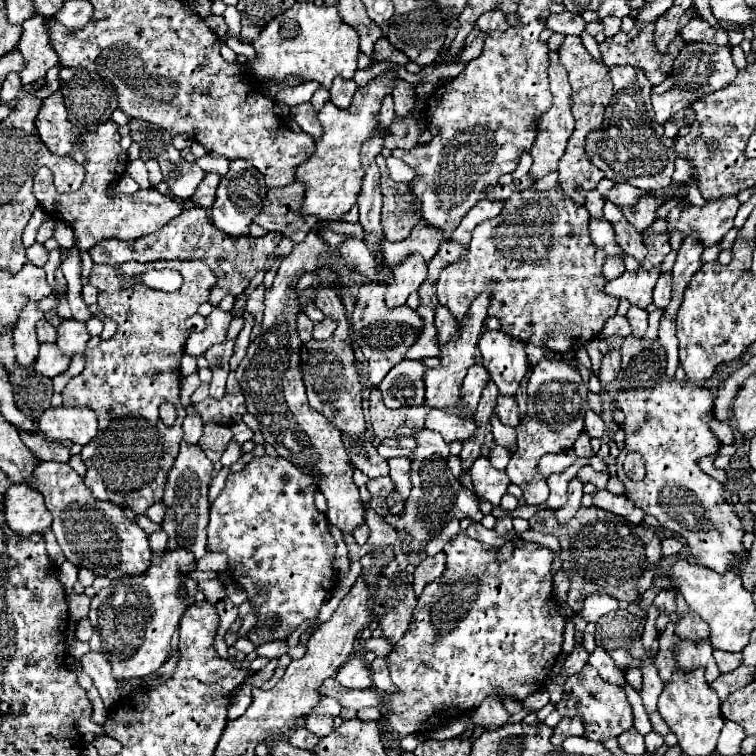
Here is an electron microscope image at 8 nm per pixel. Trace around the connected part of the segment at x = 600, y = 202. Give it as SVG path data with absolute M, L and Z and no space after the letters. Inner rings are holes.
M590 190L588 196L586 196L586 210L590 212L592 218L602 218L604 212L602 212L602 206L604 206L604 198L598 190Z

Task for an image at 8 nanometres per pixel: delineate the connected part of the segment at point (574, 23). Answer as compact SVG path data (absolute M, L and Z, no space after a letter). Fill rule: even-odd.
M560 12L560 14L550 14L546 20L546 26L552 32L560 32L560 34L574 34L580 36L580 32L584 30L584 18L580 14L574 12Z

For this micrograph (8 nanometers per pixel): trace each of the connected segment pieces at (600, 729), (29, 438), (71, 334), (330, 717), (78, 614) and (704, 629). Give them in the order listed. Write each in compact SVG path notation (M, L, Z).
M584 666L576 676L566 680L562 700L556 704L556 710L560 712L560 716L580 714L586 728L586 738L596 742L620 736L622 732L632 728L632 708L628 704L624 690L614 688L614 684L606 684L592 666Z
M20 432L22 442L26 444L26 448L30 448L34 452L34 456L38 460L52 460L52 462L68 462L70 458L70 450L64 448L60 442L54 440L46 440L42 434L34 432L34 434L24 434Z
M74 318L60 322L56 344L62 348L62 352L82 352L88 340L90 340L90 334L84 322L74 320Z
M324 698L322 704L318 704L318 708L314 708L314 712L306 718L306 728L318 738L328 736L334 730L334 718L340 716L340 710L342 706L338 700Z
M70 592L66 596L68 600L68 608L70 608L70 618L72 620L82 620L88 616L88 610L90 610L90 598L86 594L76 594L76 592Z
M682 596L678 598L678 616L680 622L676 624L676 634L682 640L708 640L708 624L688 608Z

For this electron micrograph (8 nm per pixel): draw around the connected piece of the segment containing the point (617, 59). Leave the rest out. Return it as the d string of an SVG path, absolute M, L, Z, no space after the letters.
M648 22L646 26L636 26L630 32L618 32L614 38L608 38L600 44L600 52L606 66L632 66L642 70L650 82L662 82L672 72L672 64L684 44L686 42L680 36L676 36L666 52L658 52L654 44L654 22Z

